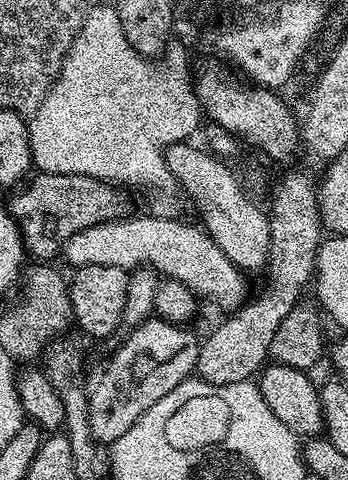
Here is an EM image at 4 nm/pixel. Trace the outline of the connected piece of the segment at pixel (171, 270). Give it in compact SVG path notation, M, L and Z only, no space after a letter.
M141 213L135 219L119 217L107 223L97 223L88 229L84 229L67 239L64 244L64 256L71 263L71 268L87 267L88 265L112 265L120 267L129 273L136 267L149 265L159 276L167 279L175 279L193 292L199 300L207 299L215 303L222 313L234 313L243 303L247 302L246 279L247 276L235 265L228 261L228 257L216 245L212 236L207 235L201 226L193 227L190 223L181 223L181 218L161 219L149 213Z

